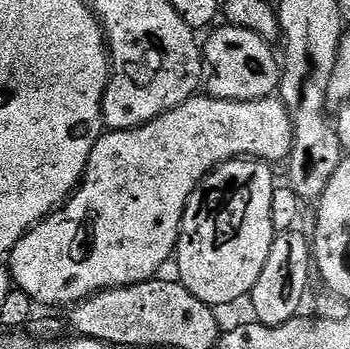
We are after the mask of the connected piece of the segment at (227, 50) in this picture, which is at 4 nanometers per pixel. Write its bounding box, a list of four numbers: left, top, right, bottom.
[203,24,281,102]

